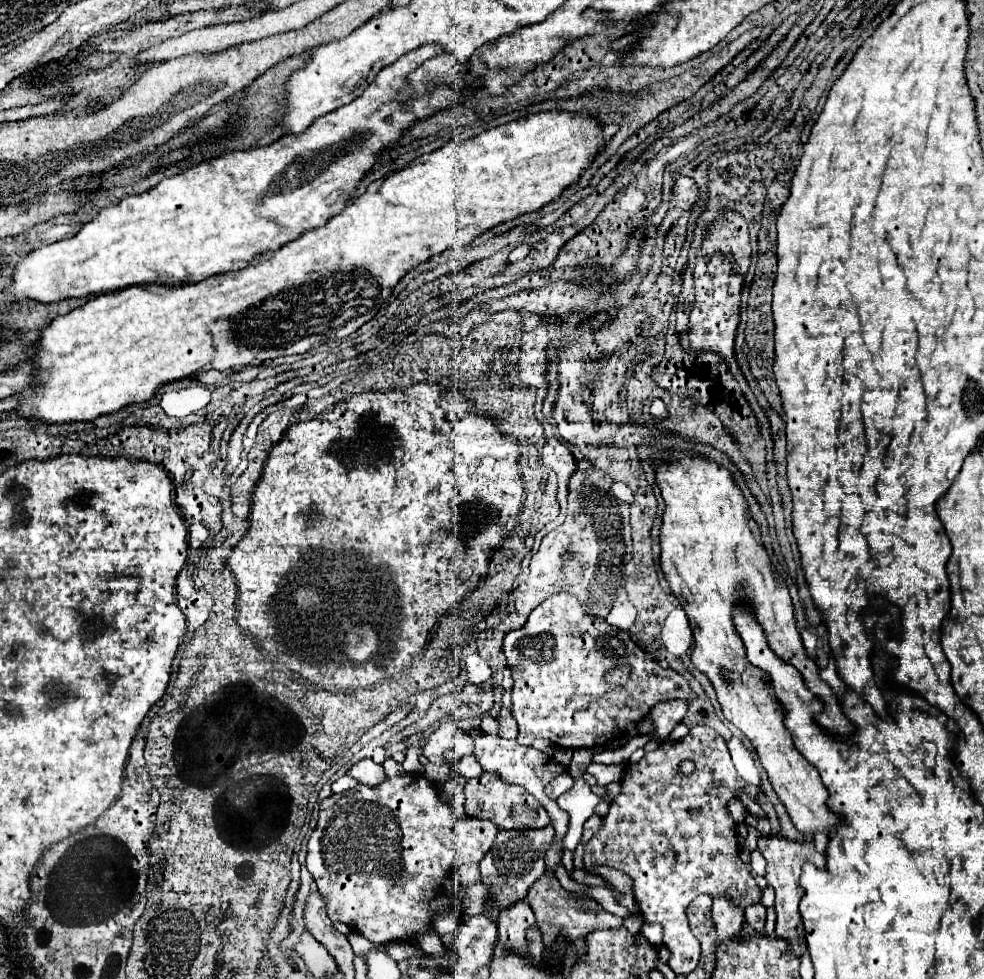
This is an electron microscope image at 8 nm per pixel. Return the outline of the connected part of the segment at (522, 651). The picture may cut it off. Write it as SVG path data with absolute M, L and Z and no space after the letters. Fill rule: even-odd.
M572 594L544 600L524 628L504 638L504 656L512 672L512 714L518 722L520 744L548 738L558 748L594 748L618 738L628 722L640 722L658 702L692 698L688 682L670 668L662 668L626 632L584 612ZM620 662L630 664L630 680L622 688L606 686L606 672Z

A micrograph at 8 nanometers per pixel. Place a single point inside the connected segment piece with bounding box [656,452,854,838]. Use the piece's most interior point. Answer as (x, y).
(712, 557)

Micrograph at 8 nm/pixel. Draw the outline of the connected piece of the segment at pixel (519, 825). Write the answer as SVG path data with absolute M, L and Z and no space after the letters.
M484 772L480 778L472 778L466 782L466 802L468 816L478 816L482 820L494 822L500 830L536 830L550 824L548 814L540 806L540 802L526 792L526 788L504 784L500 776Z

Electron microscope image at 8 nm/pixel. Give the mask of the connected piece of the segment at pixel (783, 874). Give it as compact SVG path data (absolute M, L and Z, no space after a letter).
M762 838L758 842L758 850L766 860L766 880L768 884L776 890L776 936L784 938L790 944L788 954L802 958L806 954L806 946L804 946L804 932L802 932L802 918L800 918L800 910L798 910L798 902L804 896L804 888L800 886L800 874L802 874L802 866L804 862L812 862L816 868L824 868L826 866L826 858L824 854L816 852L814 844L810 842L790 842L784 838Z

